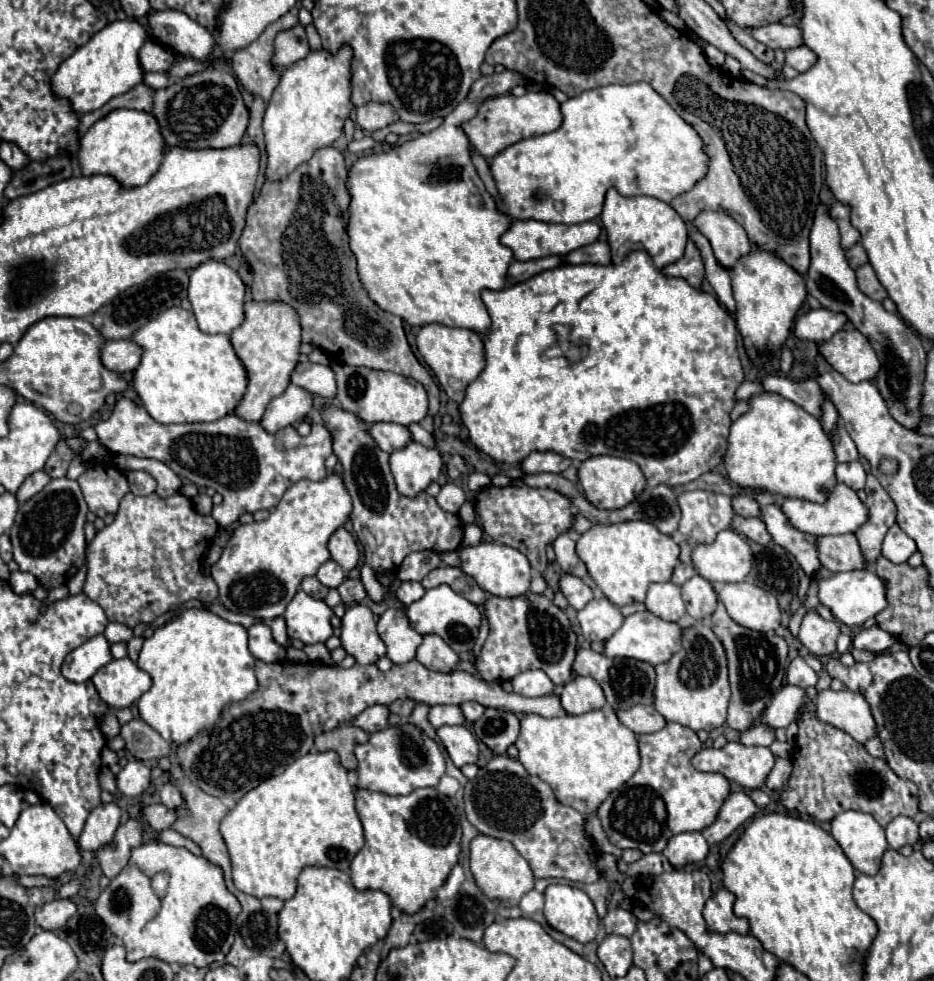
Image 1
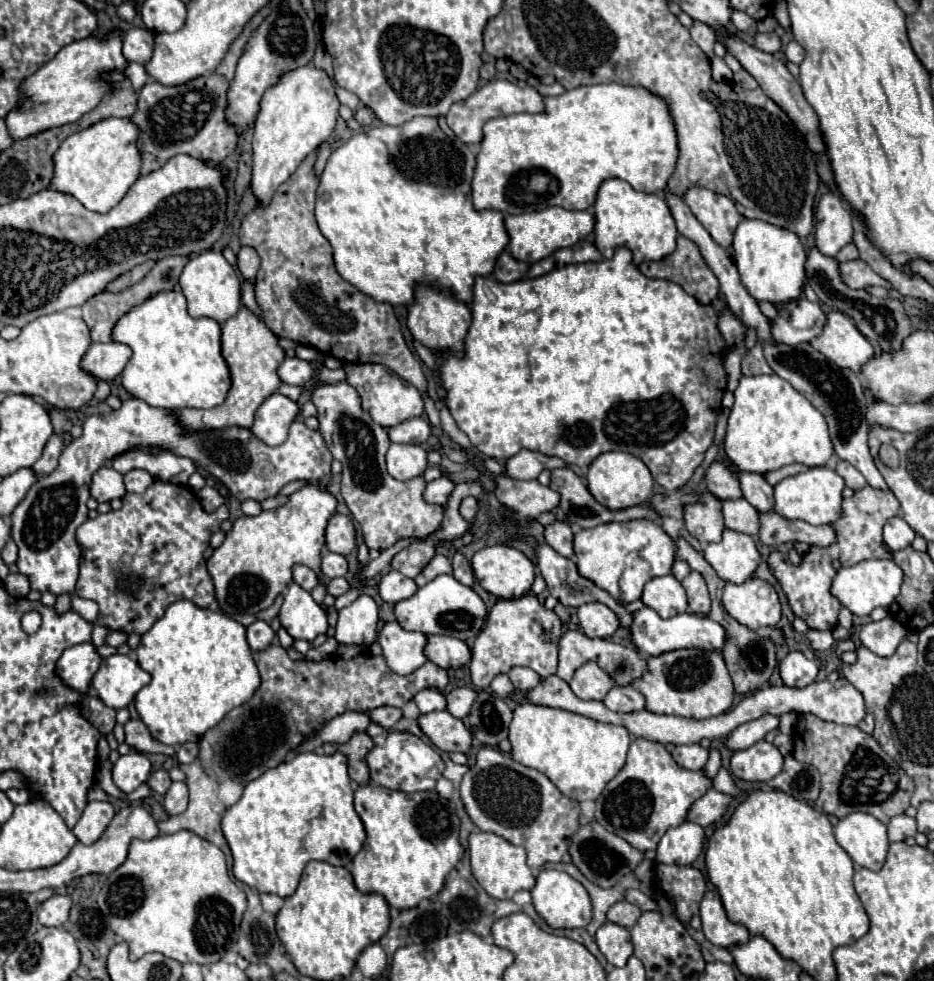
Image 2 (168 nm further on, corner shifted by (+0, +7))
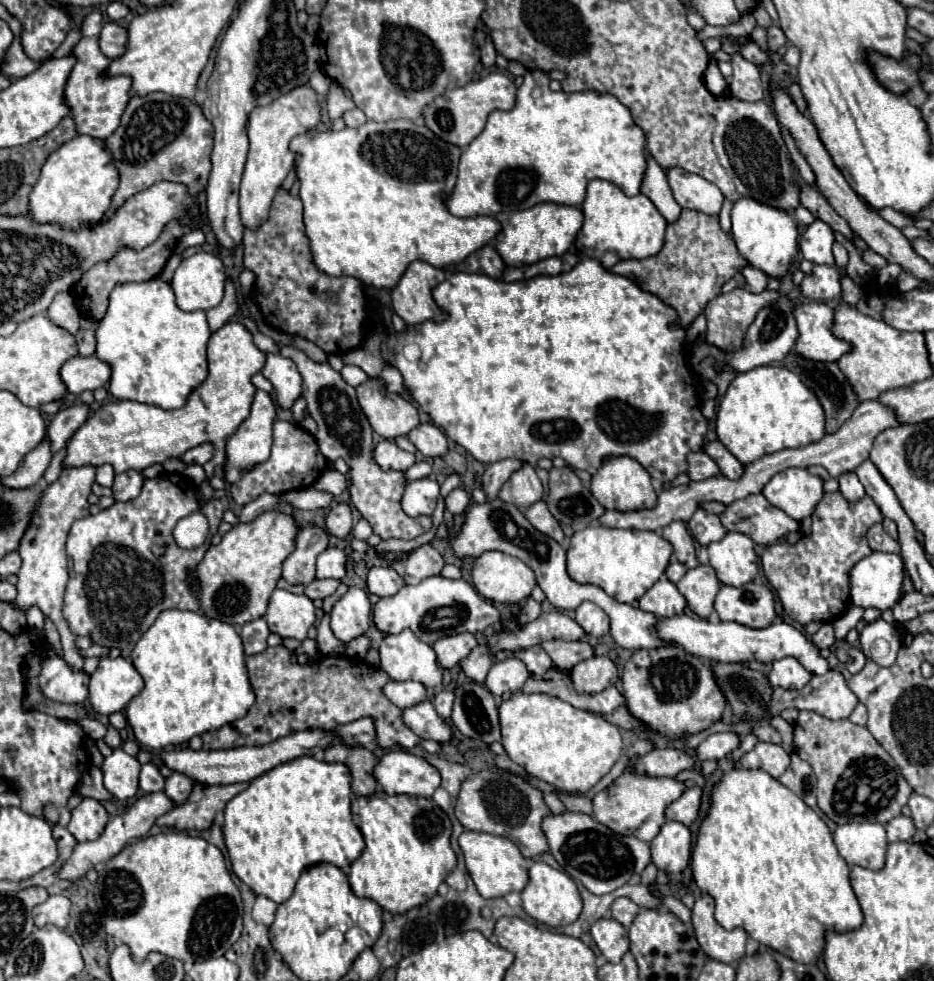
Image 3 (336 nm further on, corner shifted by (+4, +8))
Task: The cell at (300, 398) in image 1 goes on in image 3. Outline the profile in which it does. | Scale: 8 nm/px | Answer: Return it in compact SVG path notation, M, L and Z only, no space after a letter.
M255 391L255 397L253 397L253 403L251 403L251 413L249 417L239 425L239 429L229 435L227 443L225 443L225 453L227 453L227 461L225 461L225 481L227 483L235 483L241 479L241 475L267 461L269 459L269 453L271 453L271 441L273 441L273 421L275 421L275 403L273 399L265 393L265 391Z

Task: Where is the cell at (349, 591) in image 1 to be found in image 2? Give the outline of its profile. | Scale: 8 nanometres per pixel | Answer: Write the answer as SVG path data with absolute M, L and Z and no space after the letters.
M333 578L333 580L329 580L329 584L327 584L327 592L333 594L335 598L341 596L341 594L345 594L347 590L349 590L349 582L347 582L345 578Z

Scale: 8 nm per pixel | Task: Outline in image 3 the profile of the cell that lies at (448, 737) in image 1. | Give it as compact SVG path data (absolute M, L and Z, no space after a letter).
M421 701L403 709L403 723L421 739L433 739L437 743L447 743L451 739L451 729L437 717L431 701Z

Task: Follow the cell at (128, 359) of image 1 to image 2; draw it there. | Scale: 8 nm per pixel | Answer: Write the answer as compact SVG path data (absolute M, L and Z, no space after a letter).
M95 342L89 346L89 350L81 362L81 368L85 372L97 376L99 380L109 382L125 370L131 354L133 354L131 348L121 342L107 342L107 344Z

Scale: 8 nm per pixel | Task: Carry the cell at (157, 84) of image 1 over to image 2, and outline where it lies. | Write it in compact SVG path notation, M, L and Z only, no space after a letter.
M133 62L133 64L127 66L127 70L125 70L123 74L109 74L109 78L111 78L111 80L123 80L123 78L127 78L129 84L131 84L135 90L141 90L141 86L147 84L149 74L147 74L147 70L145 70L143 64L135 64L135 62Z

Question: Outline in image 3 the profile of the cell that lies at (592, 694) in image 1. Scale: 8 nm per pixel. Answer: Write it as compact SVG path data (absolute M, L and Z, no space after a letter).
M591 657L571 669L571 681L579 693L597 693L613 687L619 679L617 665L609 657Z

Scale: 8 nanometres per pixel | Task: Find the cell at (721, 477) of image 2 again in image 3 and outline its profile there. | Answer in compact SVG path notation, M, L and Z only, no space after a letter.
M703 451L699 453L689 453L687 455L687 475L691 481L703 481L715 475L721 475L721 471L717 469L717 463L707 457Z

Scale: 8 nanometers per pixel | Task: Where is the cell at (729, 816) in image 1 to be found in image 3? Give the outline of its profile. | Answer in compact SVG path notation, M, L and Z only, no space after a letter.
M699 787L687 789L679 799L675 799L665 809L665 819L667 821L679 821L683 825L691 825L697 819L697 813L699 813L699 799L701 799Z

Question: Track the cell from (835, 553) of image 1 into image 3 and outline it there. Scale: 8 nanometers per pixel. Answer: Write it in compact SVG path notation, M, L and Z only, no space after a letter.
M761 493L725 505L719 517L727 531L743 533L759 545L771 545L799 529L797 521L773 507Z

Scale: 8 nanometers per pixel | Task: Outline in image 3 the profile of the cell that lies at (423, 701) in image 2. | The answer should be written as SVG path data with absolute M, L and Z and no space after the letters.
M389 681L383 687L385 697L395 703L397 707L405 709L409 705L417 705L417 701L425 701L427 699L427 691L421 689L421 685L417 685L417 681Z

